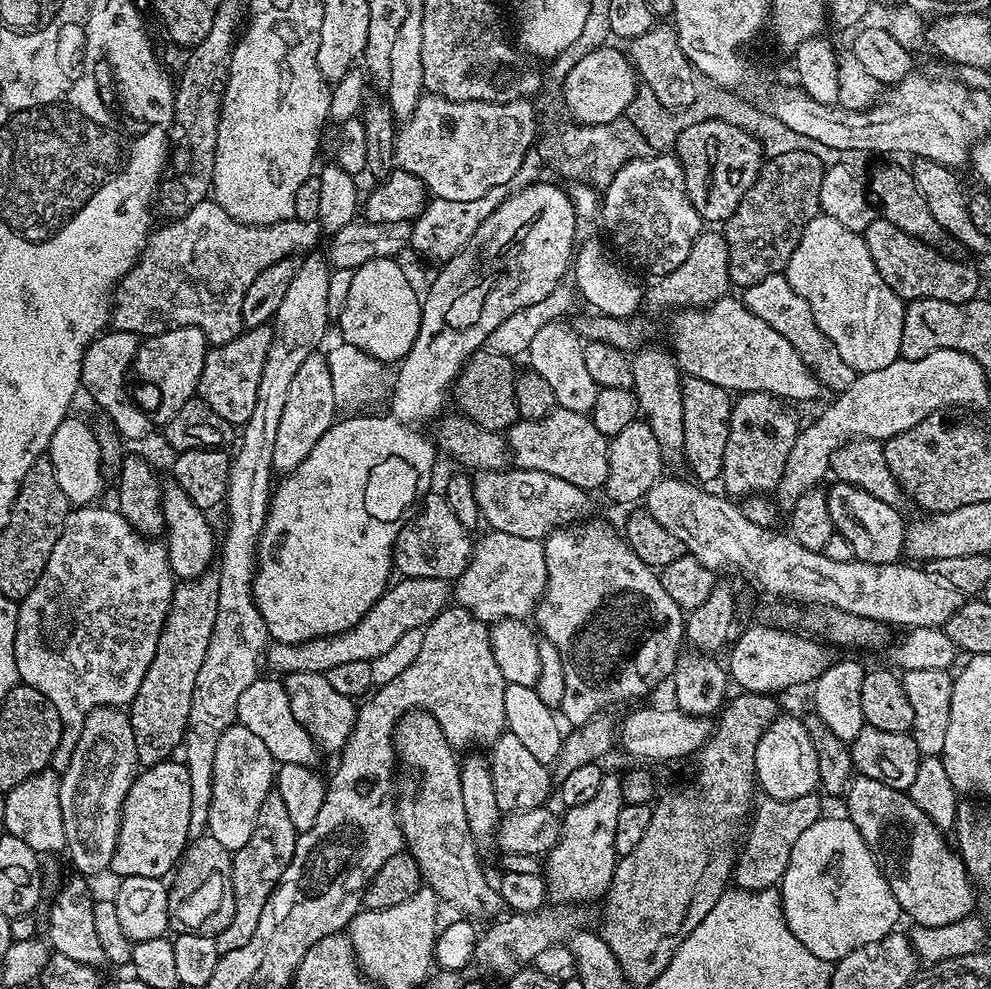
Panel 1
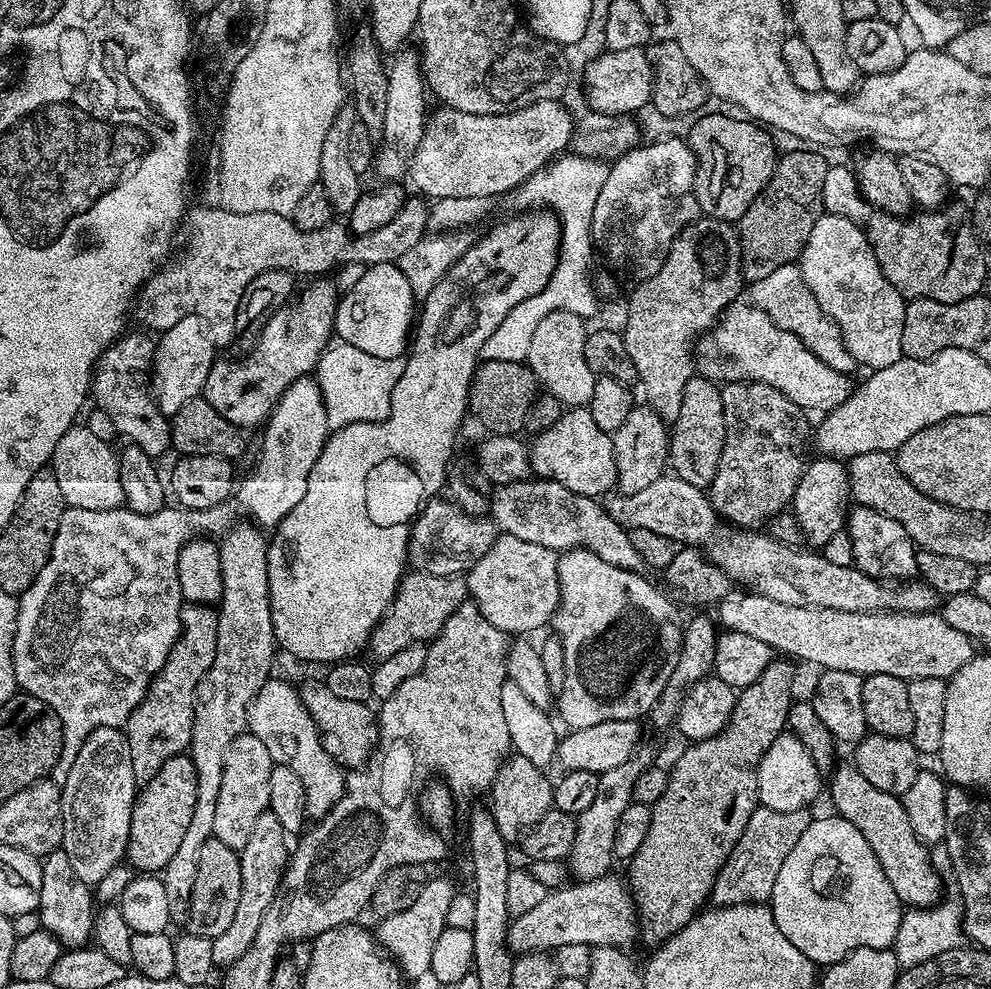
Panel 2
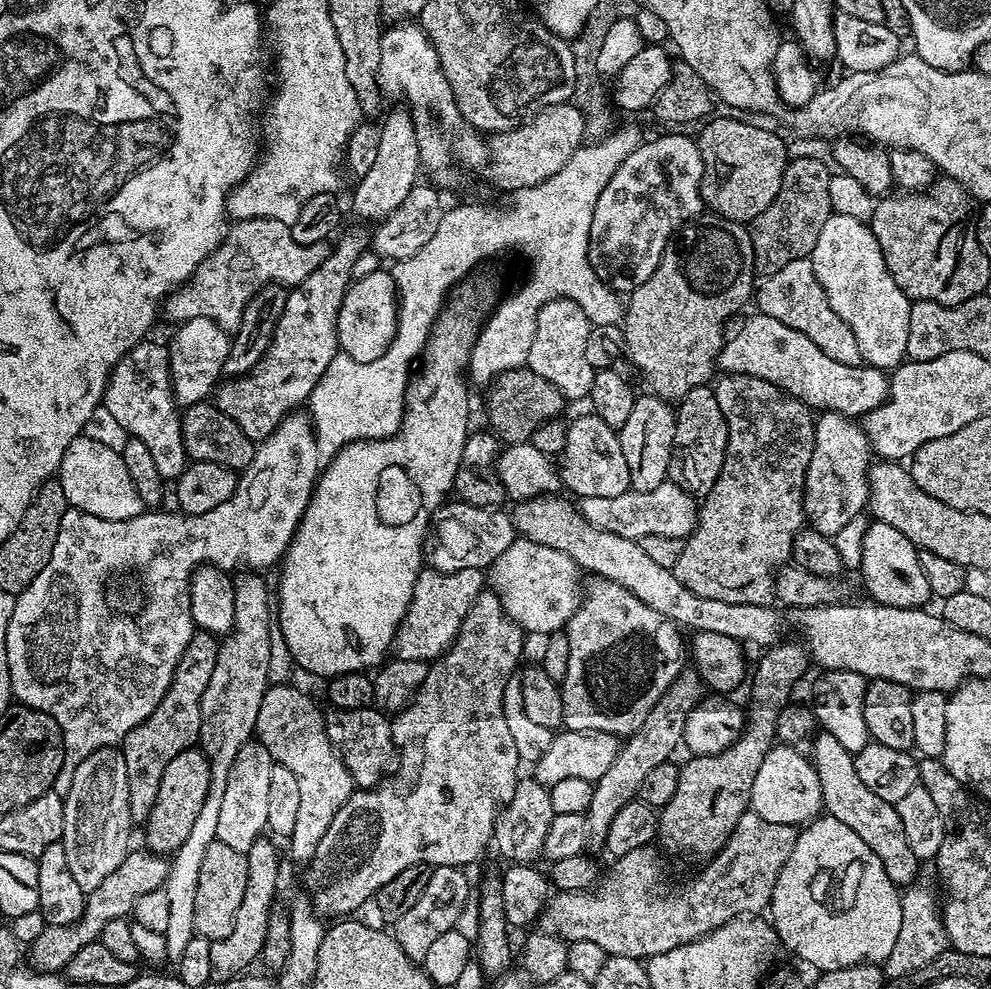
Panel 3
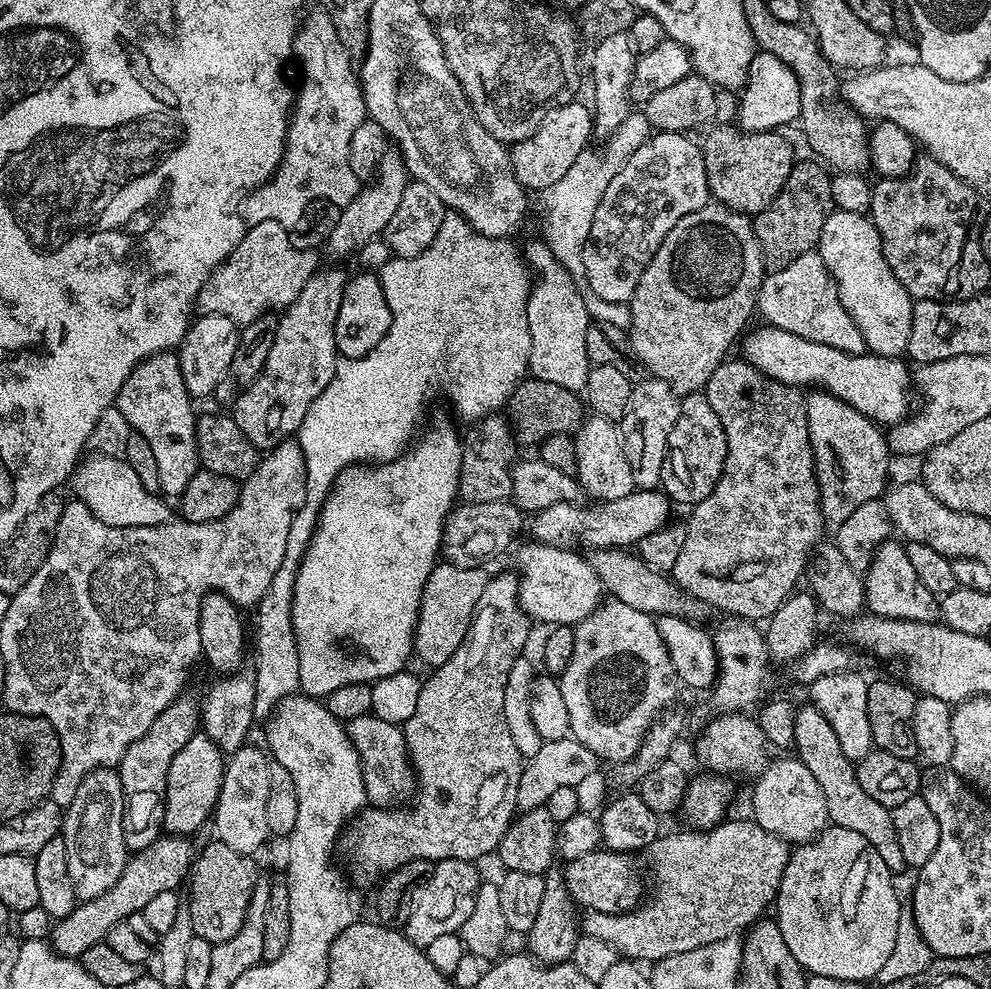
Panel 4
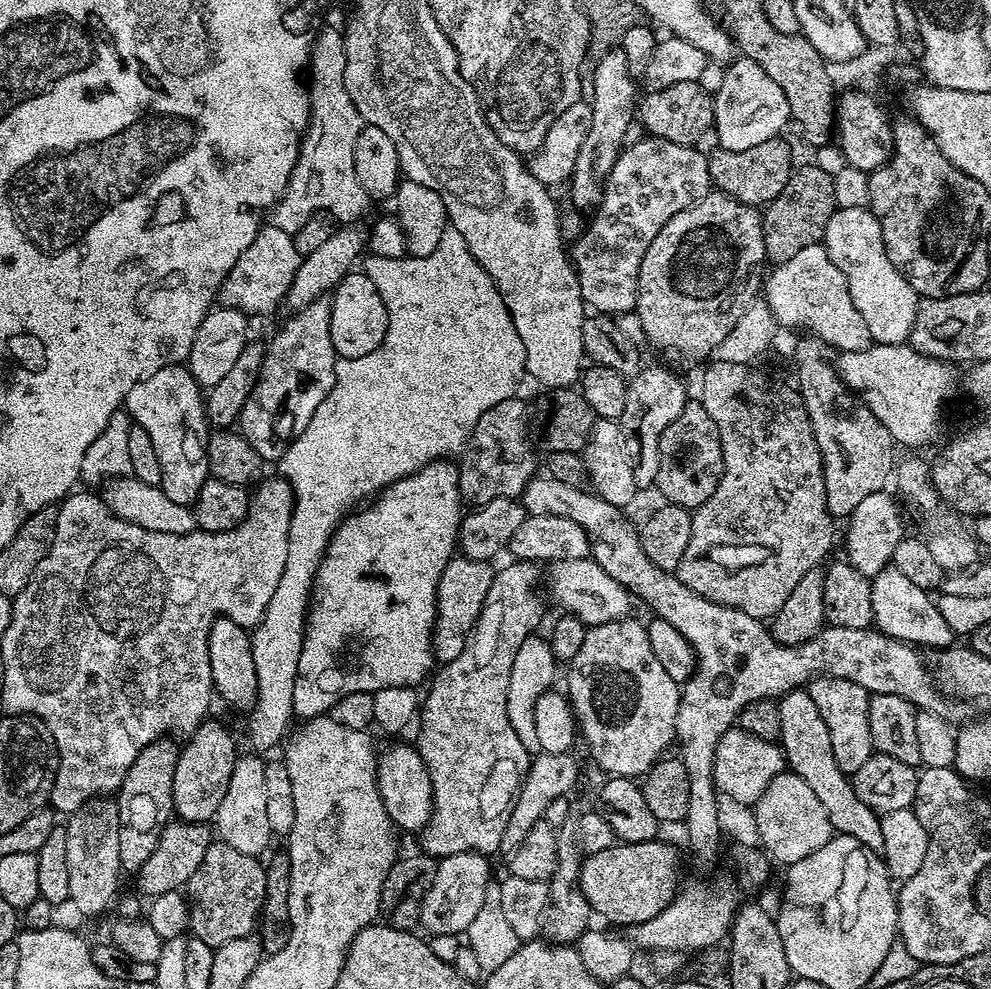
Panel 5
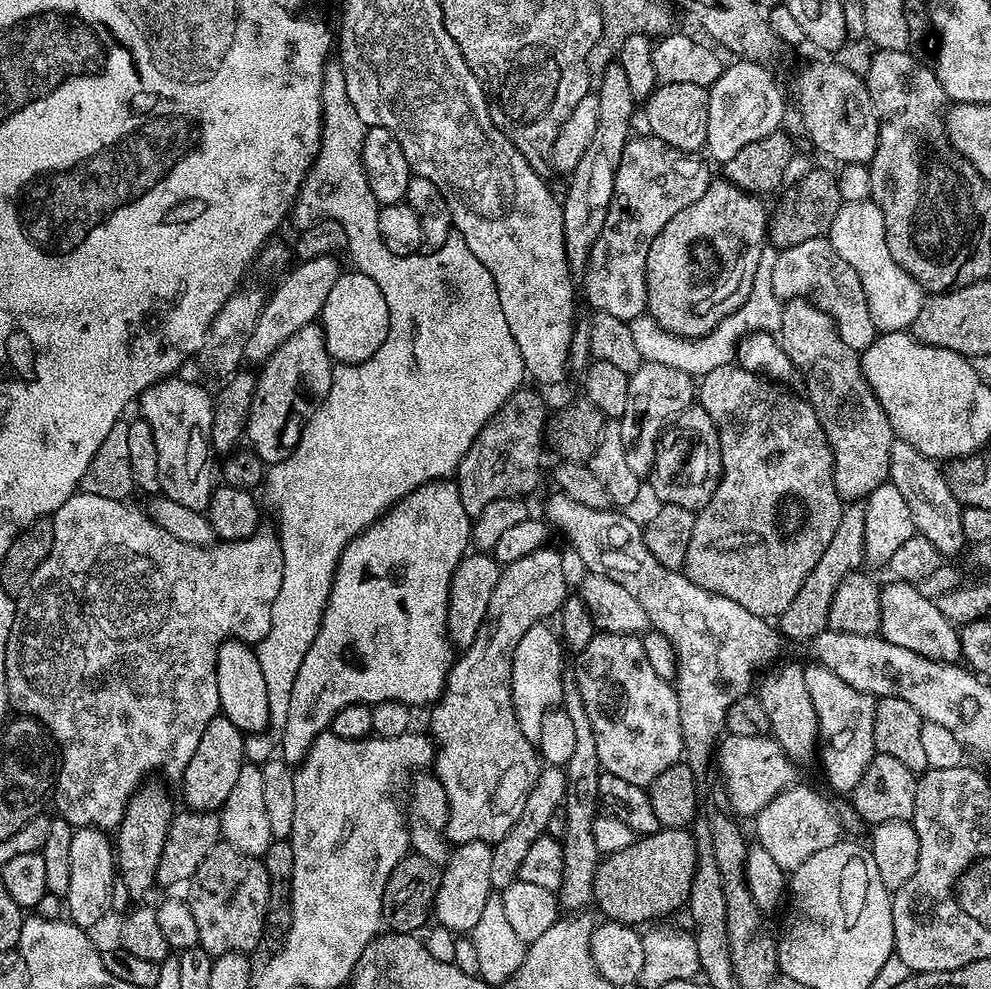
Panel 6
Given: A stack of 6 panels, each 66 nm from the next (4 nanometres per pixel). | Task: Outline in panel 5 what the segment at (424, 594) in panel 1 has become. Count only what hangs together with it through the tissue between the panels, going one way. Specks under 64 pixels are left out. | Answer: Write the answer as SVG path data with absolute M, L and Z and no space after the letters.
M454 556L439 579L436 595L436 622L432 630L433 657L442 664L453 661L465 648L468 636L490 592L496 570L487 560Z

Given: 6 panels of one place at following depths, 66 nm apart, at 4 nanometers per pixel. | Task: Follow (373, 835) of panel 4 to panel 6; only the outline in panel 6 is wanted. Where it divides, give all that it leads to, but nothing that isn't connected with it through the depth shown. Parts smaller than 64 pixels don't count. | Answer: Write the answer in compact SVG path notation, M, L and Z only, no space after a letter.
M553 546L539 548L518 562L503 565L498 586L490 599L490 619L481 628L474 642L455 657L444 693L431 705L432 729L430 735L435 744L436 758L434 774L446 790L450 806L448 815L448 839L453 845L466 842L486 842L495 846L518 822L522 814L524 799L530 794L534 782L538 782L542 771L542 761L533 740L522 734L518 718L514 714L512 701L512 667L514 650L522 642L522 634L530 626L547 621L547 616L555 617L570 595L568 576L564 573L564 560Z

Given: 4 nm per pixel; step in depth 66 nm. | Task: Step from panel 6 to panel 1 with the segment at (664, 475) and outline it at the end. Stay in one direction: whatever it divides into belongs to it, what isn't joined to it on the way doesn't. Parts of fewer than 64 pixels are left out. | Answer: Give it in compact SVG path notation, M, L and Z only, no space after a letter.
M684 376L681 379L680 385L682 386L682 426L686 429L686 442L684 443L684 459L683 463L688 464L688 468L693 472L691 475L695 477L697 481L708 482L704 480L716 480L721 479L724 470L724 455L726 454L726 438L730 434L730 414L732 413L732 401L733 397L722 386L714 386L714 382L706 382L702 378L694 378L693 376Z

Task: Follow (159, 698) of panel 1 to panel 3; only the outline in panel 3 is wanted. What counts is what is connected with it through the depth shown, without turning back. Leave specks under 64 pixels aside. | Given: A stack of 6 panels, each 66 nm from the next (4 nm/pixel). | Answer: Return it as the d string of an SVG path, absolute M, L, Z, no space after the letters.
M193 631L190 646L182 654L176 667L174 678L154 714L146 718L122 742L122 751L126 758L126 778L130 790L130 814L133 821L147 820L152 805L156 803L158 786L162 786L162 770L182 750L193 747L199 741L202 730L202 694L206 694L206 682L214 674L216 665L217 637L208 632Z

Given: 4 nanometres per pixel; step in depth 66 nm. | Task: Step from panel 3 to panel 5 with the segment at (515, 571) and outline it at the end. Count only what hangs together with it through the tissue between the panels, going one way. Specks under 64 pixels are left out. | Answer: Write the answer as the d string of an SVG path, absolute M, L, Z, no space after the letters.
M591 558L586 560L557 560L546 572L546 588L556 604L561 604L569 616L578 617L583 624L605 624L611 620L622 620L629 615L628 600L630 593L623 588L598 562Z

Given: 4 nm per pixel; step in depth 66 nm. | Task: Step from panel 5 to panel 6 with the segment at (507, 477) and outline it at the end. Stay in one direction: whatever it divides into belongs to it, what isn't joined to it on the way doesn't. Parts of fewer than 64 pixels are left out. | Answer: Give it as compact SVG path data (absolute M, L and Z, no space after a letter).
M521 386L504 405L486 422L486 426L474 438L466 458L456 467L454 482L466 506L466 514L475 518L498 498L524 498L536 488L540 480L540 447L546 444L546 421L550 411L535 387Z

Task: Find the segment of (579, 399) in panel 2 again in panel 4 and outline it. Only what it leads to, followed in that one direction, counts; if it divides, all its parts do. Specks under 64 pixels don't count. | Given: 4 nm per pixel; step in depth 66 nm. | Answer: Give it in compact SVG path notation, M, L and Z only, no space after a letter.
M543 239L530 241L528 249L525 247L522 255L527 267L531 269L535 276L526 302L528 371L535 379L542 382L554 382L554 386L566 386L566 390L577 394L583 393L590 367L590 361L586 354L586 330L590 323L590 317L585 293L583 291L580 293L576 289L577 281L566 271L563 263L558 259L557 253L553 252Z

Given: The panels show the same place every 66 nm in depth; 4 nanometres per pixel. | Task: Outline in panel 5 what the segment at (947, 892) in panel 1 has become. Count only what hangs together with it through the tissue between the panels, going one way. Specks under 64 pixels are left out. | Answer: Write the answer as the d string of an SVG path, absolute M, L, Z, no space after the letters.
M796 688L779 697L780 739L778 741L791 771L798 773L810 790L818 797L818 802L826 809L833 833L842 836L856 836L868 848L883 849L880 816L852 788L849 773L843 772L834 758L834 746L830 742L830 730L822 710L814 706L814 698L804 688Z

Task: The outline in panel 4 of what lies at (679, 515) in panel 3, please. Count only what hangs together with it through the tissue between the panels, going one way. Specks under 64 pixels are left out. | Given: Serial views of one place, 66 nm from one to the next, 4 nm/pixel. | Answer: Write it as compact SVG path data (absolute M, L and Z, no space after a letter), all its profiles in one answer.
M633 490L626 498L614 498L603 502L589 503L589 508L580 504L552 504L546 510L531 513L526 524L526 532L537 544L549 544L555 548L580 546L586 544L589 549L618 548L631 549L639 545L646 534L652 534L663 524L669 523L668 507L670 501L660 490Z

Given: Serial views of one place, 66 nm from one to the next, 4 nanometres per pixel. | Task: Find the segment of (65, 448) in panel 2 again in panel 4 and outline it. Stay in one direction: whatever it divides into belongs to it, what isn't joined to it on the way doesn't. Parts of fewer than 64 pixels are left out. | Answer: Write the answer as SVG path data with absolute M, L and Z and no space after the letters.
M94 454L85 457L73 472L70 478L70 486L73 487L75 497L80 499L91 513L94 514L100 522L105 522L108 526L154 526L167 524L172 518L168 503L163 497L157 493L148 492L142 482L139 481L138 474L130 468L122 458Z

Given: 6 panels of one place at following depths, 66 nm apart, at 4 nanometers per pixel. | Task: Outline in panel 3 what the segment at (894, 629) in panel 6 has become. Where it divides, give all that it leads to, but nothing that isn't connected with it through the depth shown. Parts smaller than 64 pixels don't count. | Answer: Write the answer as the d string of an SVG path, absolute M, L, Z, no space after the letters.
M872 520L866 530L866 536L862 538L862 562L858 575L864 579L864 588L872 595L869 597L882 606L924 608L927 600L933 599L930 582L926 582L926 574L922 574L922 566L918 562L918 550L910 542L910 538L906 538L906 534L894 530L894 526L886 526L886 522L881 520Z

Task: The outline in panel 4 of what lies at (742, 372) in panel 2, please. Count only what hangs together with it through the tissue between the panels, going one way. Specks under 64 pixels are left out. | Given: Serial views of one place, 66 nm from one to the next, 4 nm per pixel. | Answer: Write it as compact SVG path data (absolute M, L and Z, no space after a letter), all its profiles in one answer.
M753 327L742 340L743 359L762 374L783 384L791 384L793 388L823 390L834 394L842 398L842 402L854 406L858 414L866 414L866 418L875 420L881 426L898 424L909 415L910 368L908 372L909 365L903 359L895 356L846 354L842 350L834 350L834 346L822 346L822 342L798 338L798 334L790 334L790 330L763 327Z

